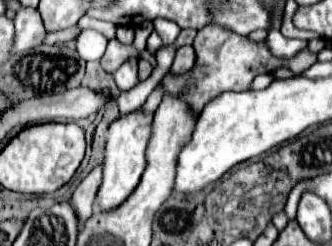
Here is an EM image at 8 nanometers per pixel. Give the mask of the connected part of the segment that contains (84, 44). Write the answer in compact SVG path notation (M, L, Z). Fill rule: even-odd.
M87 29L77 37L77 53L85 61L99 61L105 53L105 47L107 47L107 37L99 31Z

